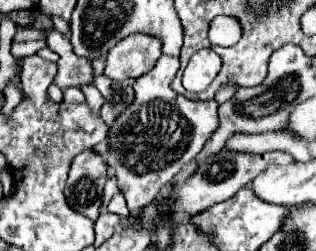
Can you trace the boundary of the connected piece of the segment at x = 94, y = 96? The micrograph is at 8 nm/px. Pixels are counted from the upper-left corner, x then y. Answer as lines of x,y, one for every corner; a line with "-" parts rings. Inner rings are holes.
90,84
87,86
80,87
82,92
85,92
85,96
87,96
87,104
89,104
89,108
93,110
93,112
99,112
101,110
101,106
103,106
103,96
101,96
101,92
95,88
94,84

